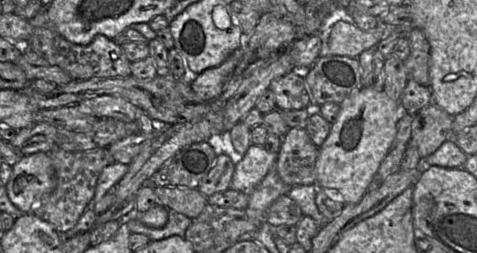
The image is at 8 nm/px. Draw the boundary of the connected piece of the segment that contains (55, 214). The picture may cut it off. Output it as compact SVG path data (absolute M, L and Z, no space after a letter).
M56 148L49 154L55 169L57 185L34 207L32 213L50 223L57 232L64 233L75 227L83 212L90 207L101 171L115 160L107 148L83 152L69 152Z

